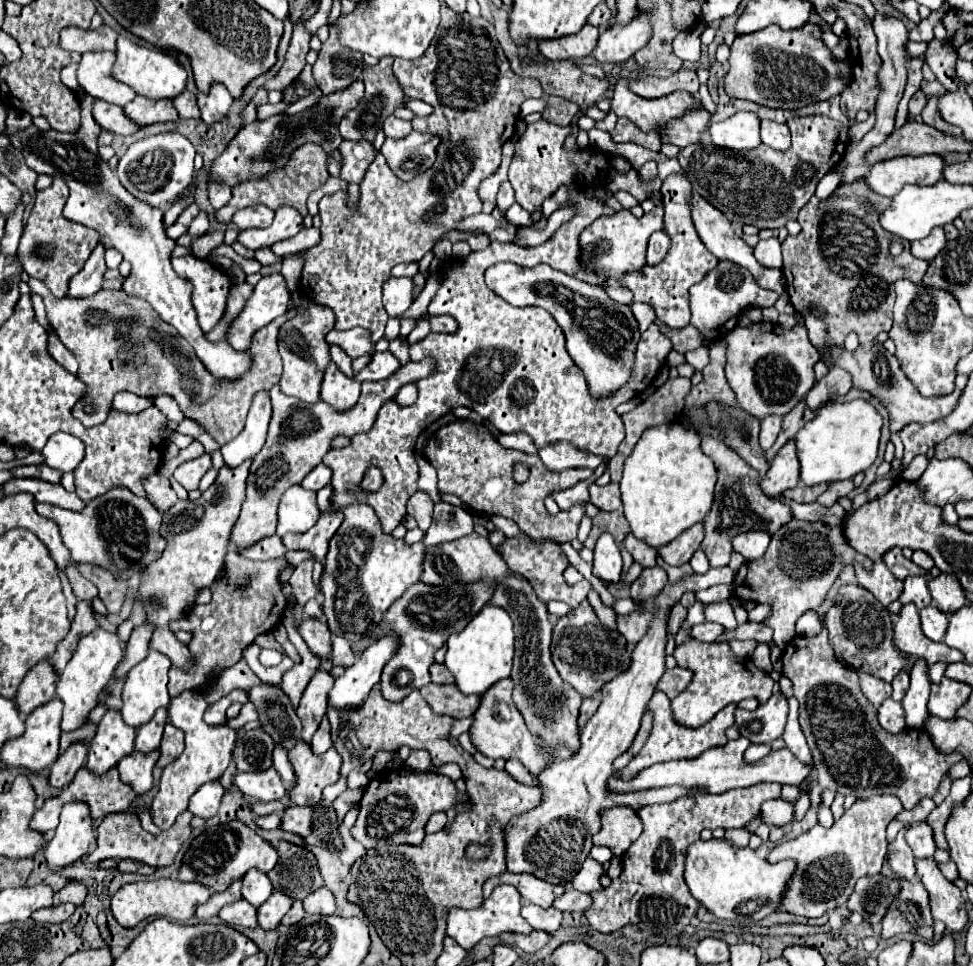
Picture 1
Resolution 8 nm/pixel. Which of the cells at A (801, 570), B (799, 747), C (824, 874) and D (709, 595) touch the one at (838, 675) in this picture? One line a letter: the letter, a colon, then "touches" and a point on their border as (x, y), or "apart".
A: touches (790, 641)
B: touches (803, 733)
C: touches (884, 794)
D: apart

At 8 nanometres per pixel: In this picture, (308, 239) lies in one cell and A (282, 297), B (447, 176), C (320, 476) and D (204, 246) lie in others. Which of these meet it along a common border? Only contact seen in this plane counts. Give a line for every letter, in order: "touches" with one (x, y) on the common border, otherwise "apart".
A: apart
B: touches (317, 243)
C: apart
D: apart

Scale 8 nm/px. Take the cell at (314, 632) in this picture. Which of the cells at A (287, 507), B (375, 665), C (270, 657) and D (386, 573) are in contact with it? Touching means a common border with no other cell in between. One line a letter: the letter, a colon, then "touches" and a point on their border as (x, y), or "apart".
A: apart
B: apart
C: apart
D: touches (327, 624)

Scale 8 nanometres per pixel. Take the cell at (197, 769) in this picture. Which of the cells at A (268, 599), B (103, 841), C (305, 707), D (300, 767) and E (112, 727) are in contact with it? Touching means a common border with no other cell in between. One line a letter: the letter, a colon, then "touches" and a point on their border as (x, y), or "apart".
A: touches (187, 690)
B: touches (175, 821)
C: apart
D: apart
E: apart

